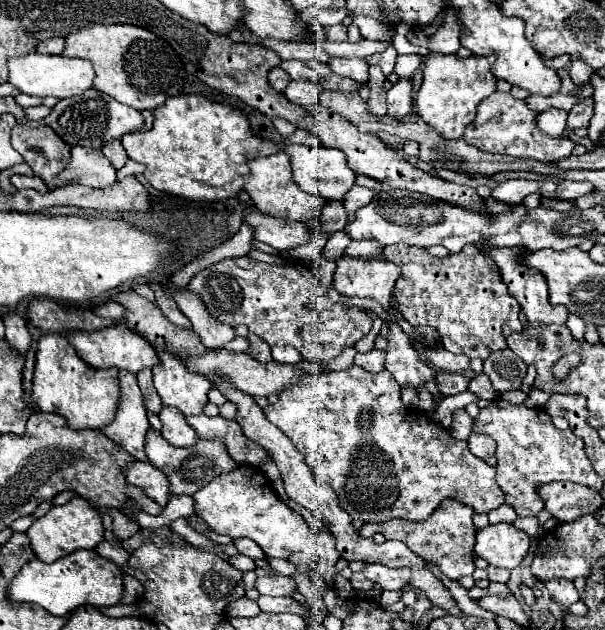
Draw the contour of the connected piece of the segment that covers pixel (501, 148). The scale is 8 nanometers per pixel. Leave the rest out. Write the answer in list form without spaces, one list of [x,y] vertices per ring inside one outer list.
[[[494,92],[486,100],[482,100],[482,104],[478,104],[478,116],[474,124],[466,128],[464,140],[490,154],[508,154],[516,158],[532,158],[538,162],[554,162],[560,158],[568,158],[572,154],[574,142],[566,136],[544,134],[536,126],[538,114],[540,112],[532,110],[526,100],[518,100],[508,92]]]

